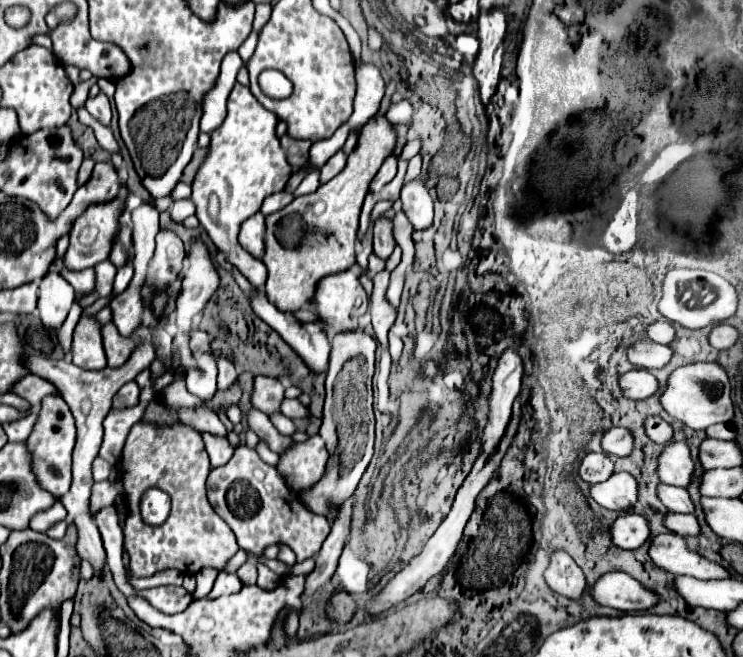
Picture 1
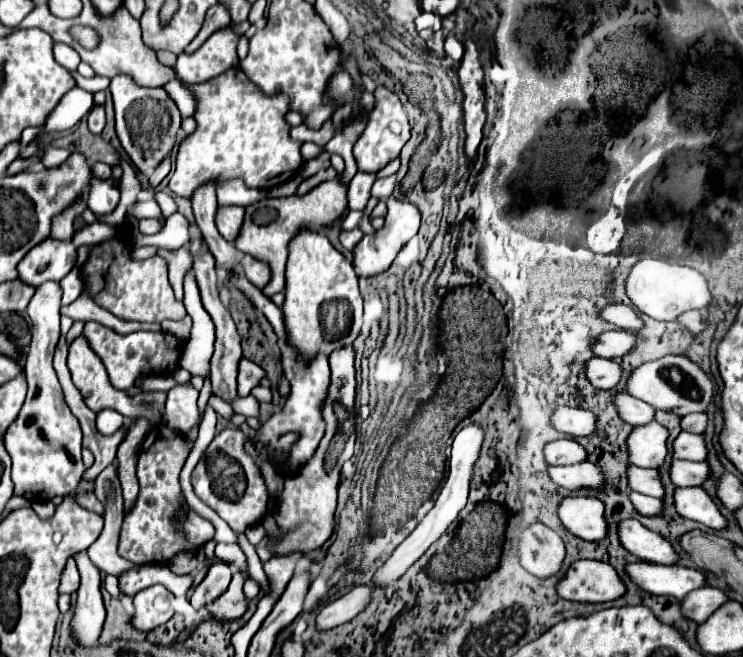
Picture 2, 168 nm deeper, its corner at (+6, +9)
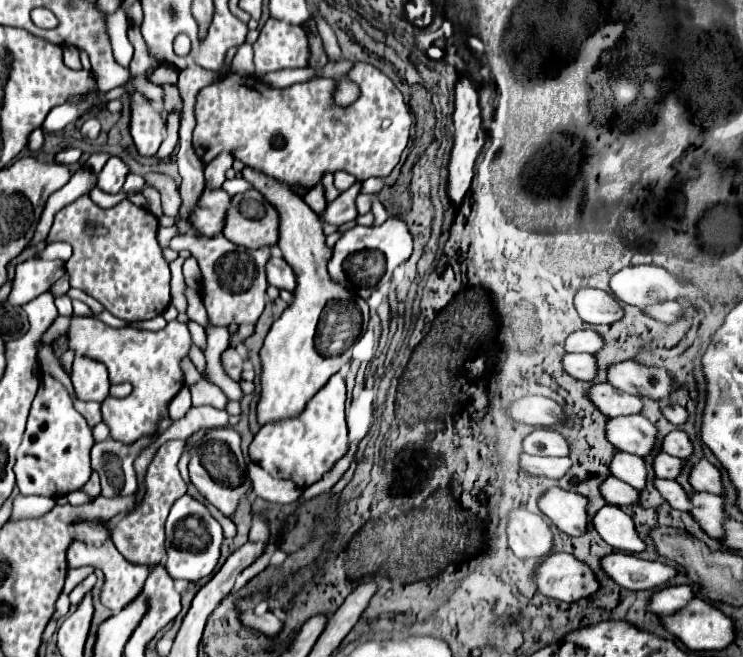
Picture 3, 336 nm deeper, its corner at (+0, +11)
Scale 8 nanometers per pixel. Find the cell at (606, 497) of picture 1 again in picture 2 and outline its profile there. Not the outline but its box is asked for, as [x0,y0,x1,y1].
[549,462,607,490]

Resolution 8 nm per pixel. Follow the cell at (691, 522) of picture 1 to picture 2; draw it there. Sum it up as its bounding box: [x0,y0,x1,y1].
[631,492,665,516]

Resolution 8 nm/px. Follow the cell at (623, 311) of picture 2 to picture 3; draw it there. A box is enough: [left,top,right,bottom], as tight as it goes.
[573,288,621,324]

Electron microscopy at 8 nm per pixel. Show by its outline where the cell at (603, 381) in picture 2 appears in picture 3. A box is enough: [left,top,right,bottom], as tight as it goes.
[561,354,597,382]

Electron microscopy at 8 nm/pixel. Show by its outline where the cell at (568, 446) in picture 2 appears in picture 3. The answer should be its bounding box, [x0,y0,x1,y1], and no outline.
[523,428,569,456]

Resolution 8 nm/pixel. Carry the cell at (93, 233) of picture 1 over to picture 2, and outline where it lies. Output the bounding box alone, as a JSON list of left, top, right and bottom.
[19,240,77,286]

